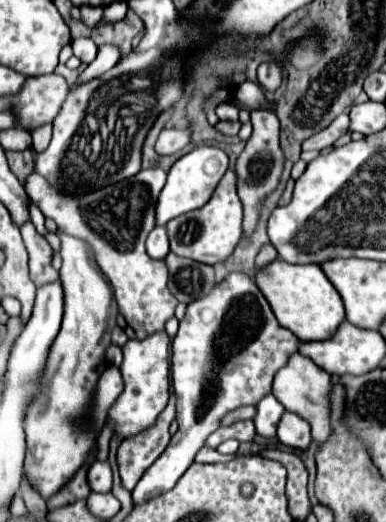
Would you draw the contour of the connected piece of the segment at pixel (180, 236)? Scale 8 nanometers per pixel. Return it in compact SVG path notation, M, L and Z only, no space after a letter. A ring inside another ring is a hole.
M228 169L224 173L210 201L204 207L172 219L166 225L166 229L168 229L168 239L170 239L170 251L176 253L178 257L190 257L206 265L216 265L216 263L226 261L232 255L238 241L242 239L242 203L236 195L234 171Z

